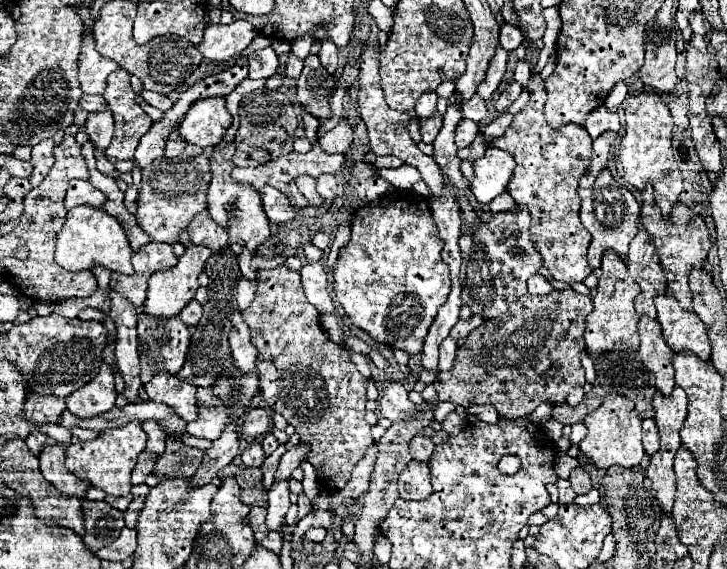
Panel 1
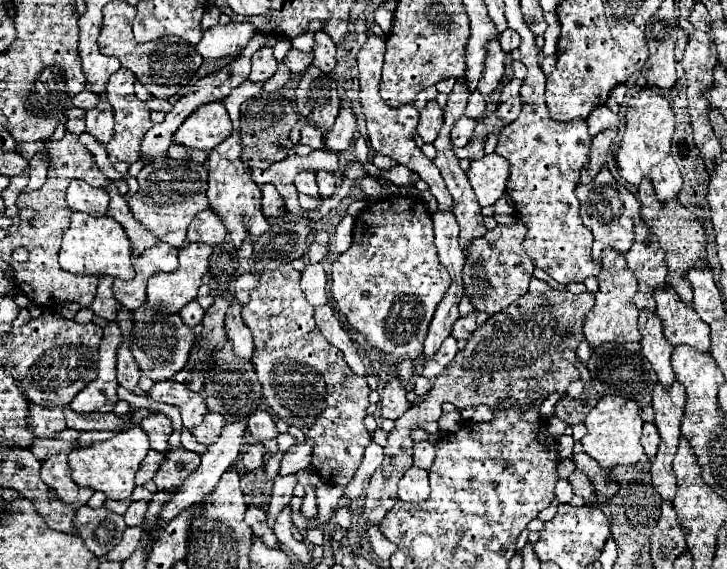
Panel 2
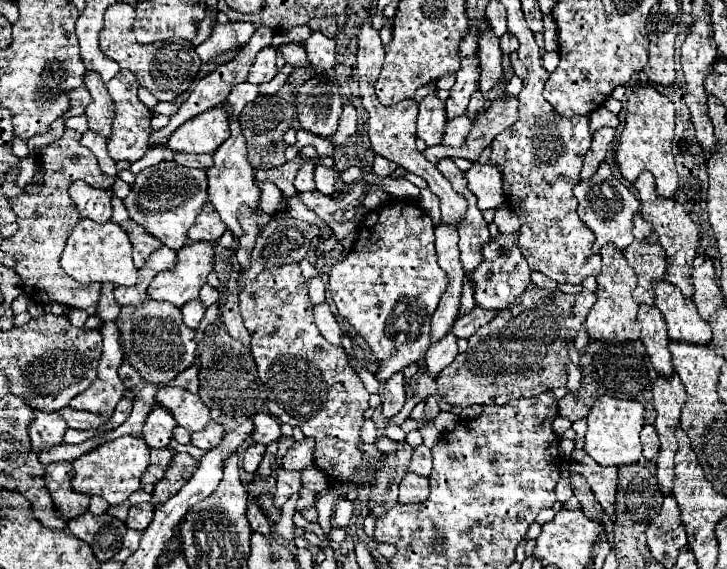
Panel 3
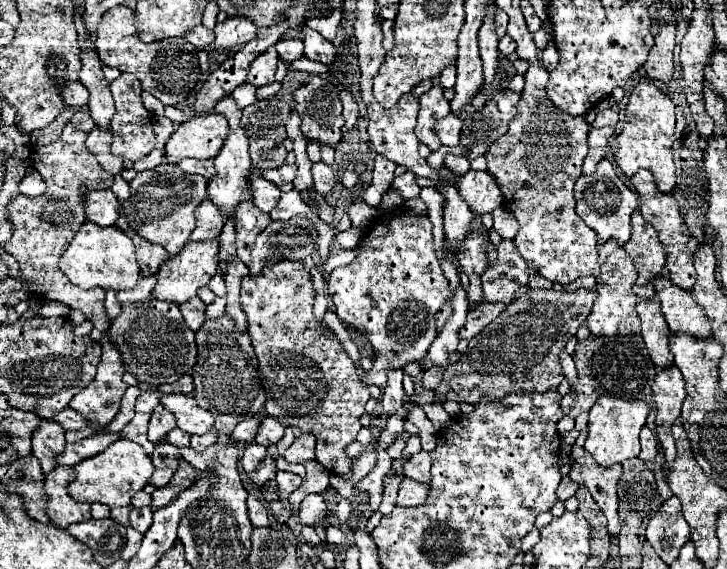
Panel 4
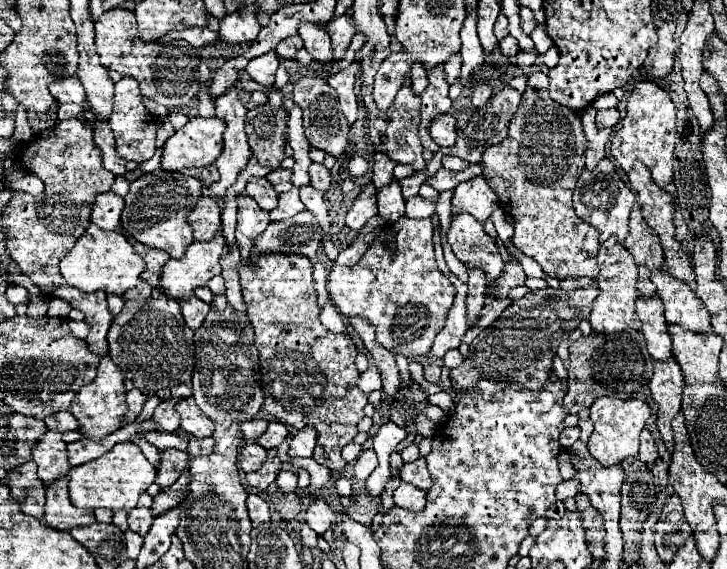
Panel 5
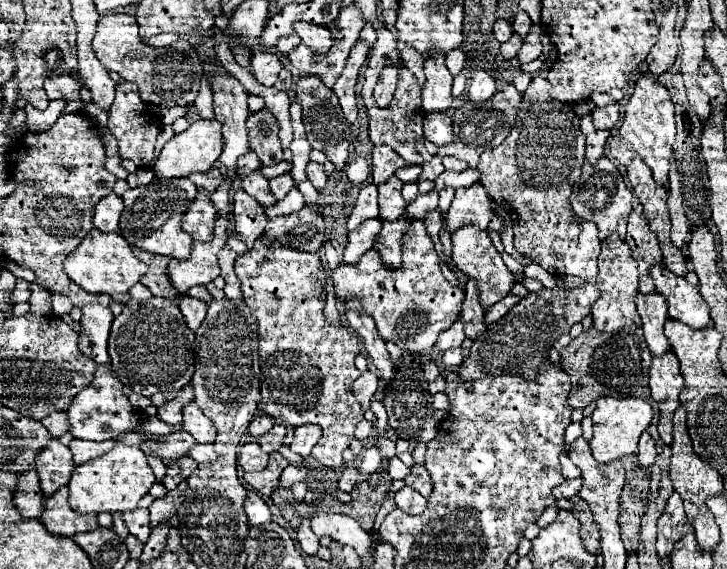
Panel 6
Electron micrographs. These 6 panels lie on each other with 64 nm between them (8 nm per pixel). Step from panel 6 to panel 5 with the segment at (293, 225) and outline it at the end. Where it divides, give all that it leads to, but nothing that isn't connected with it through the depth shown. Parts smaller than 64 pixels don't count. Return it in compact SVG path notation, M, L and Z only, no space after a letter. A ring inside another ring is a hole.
M308 210L288 218L288 220L280 220L280 222L270 222L268 228L256 238L256 244L254 244L254 252L256 254L262 254L262 250L278 250L278 252L284 252L284 254L306 254L308 258L316 258L316 248L320 246L320 240L322 240L322 230L320 226L316 226L316 218L310 214L306 216Z

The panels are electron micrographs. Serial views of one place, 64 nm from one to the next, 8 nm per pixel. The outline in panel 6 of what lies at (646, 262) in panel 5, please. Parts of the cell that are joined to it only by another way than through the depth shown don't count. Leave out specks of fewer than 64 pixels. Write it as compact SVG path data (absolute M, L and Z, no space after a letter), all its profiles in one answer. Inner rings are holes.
M634 204L630 216L628 216L628 234L626 234L626 242L632 250L632 256L638 264L640 270L640 292L654 292L656 286L648 274L650 266L660 264L662 262L662 252L658 248L658 240L656 234L648 228L648 222L642 214L642 206Z

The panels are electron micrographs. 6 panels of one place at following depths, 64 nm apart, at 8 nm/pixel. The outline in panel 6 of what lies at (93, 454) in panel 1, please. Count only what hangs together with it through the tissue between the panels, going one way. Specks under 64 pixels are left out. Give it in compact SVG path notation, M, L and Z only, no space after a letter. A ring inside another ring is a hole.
M116 444L108 454L90 460L82 466L76 466L72 480L68 484L70 490L70 508L78 514L100 514L100 512L128 512L138 506L138 500L148 494L152 484L156 482L152 468L146 462L146 456L136 446Z

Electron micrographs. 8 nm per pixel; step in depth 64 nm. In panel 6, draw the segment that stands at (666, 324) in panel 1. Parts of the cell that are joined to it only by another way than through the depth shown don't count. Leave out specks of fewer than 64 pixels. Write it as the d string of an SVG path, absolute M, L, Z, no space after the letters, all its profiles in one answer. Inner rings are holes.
M664 264L650 268L656 290L668 300L668 316L678 318L690 328L706 328L710 322L710 308L704 302L698 286L692 286L686 278L672 274Z

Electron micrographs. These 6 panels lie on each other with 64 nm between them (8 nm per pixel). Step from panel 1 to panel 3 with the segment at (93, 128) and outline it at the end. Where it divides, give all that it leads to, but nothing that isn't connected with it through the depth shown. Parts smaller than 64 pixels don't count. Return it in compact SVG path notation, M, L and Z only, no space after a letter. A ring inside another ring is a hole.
M86 70L84 86L92 94L92 102L86 106L86 116L90 130L110 136L112 134L112 120L114 120L114 102L106 90L106 84L94 70Z

